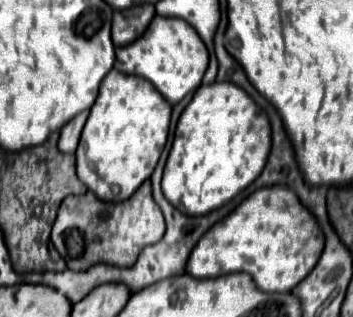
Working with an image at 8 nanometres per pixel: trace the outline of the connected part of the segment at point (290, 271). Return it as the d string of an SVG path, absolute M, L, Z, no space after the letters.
M275 184L255 190L229 216L211 226L197 242L197 248L193 248L187 272L195 278L215 278L229 272L247 272L263 292L289 292L313 270L323 252L323 246L325 236L321 238L321 226L317 218L299 202L295 192L291 192L287 186Z

